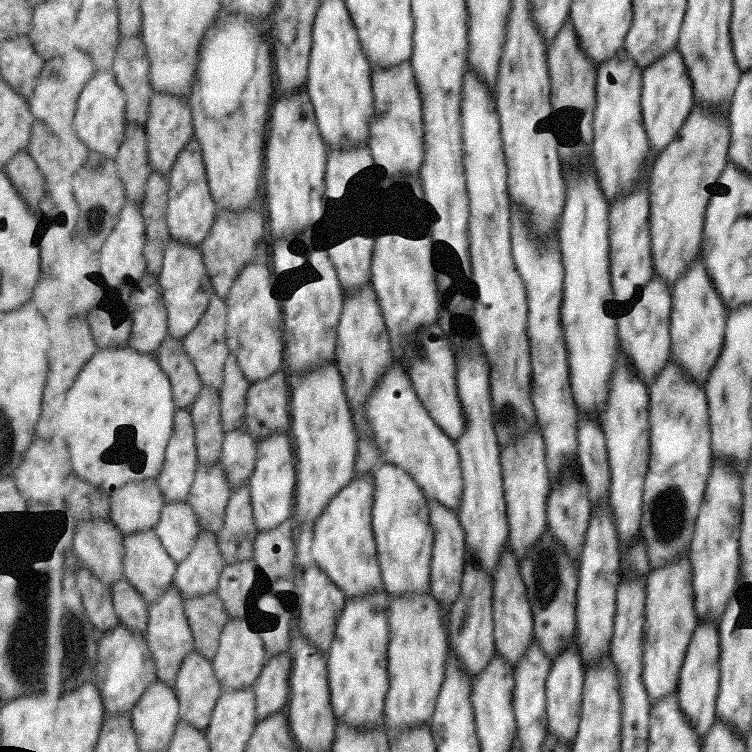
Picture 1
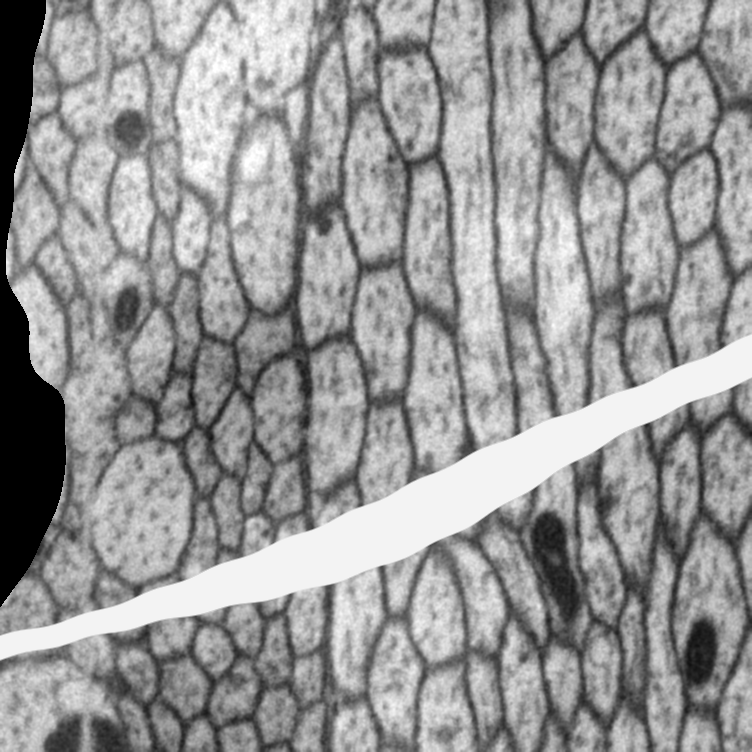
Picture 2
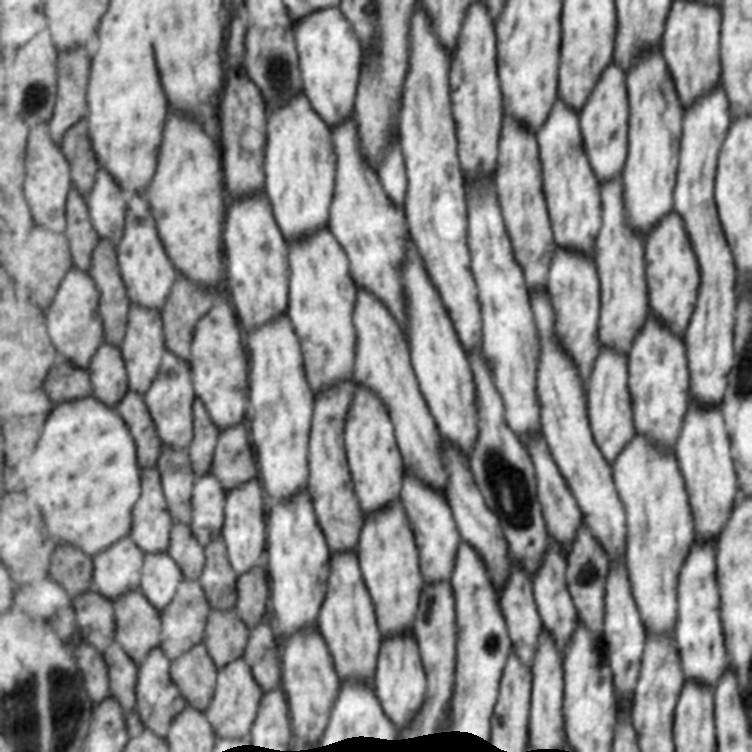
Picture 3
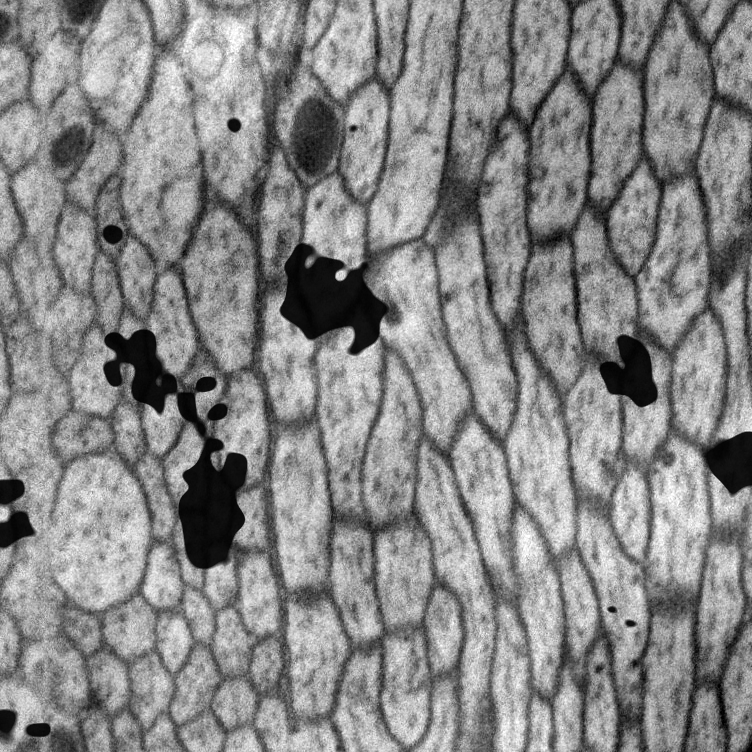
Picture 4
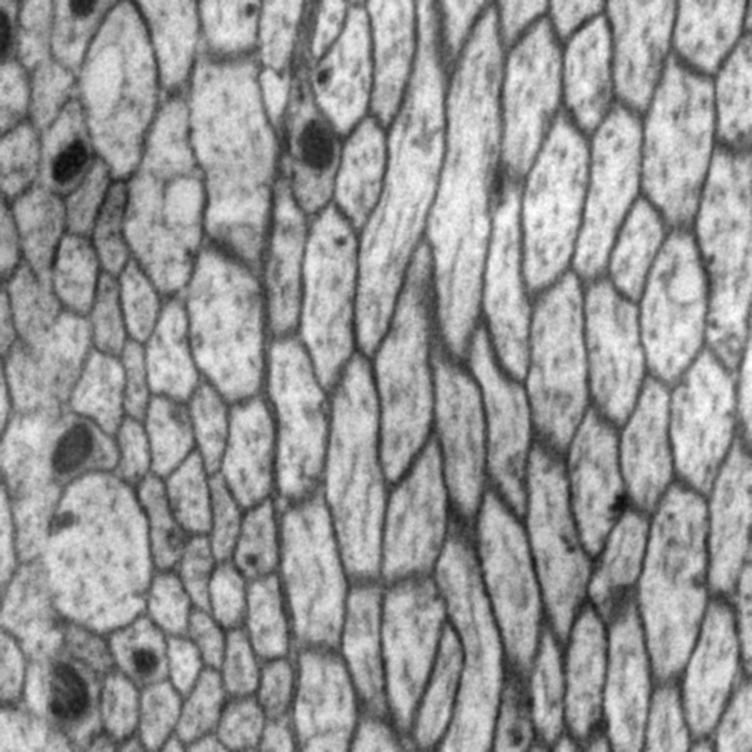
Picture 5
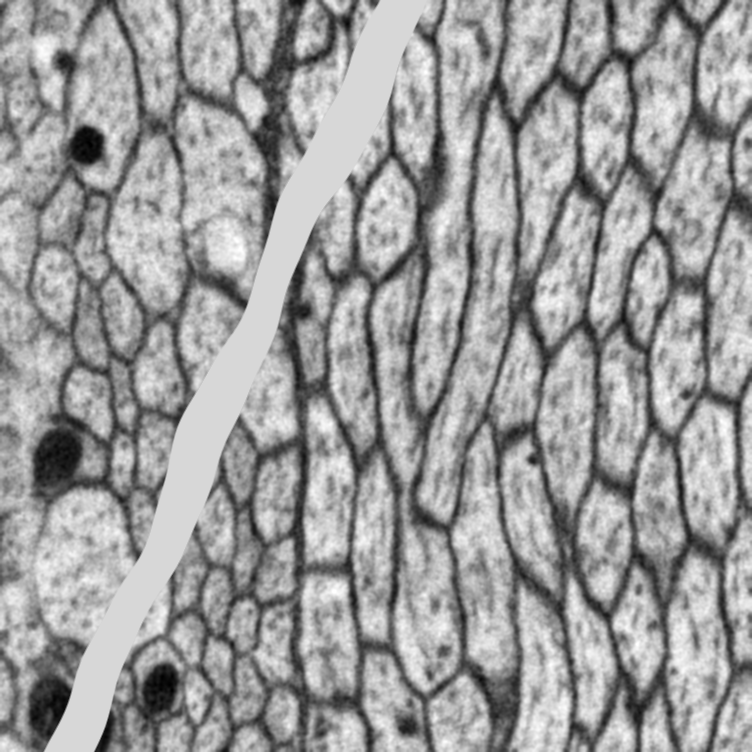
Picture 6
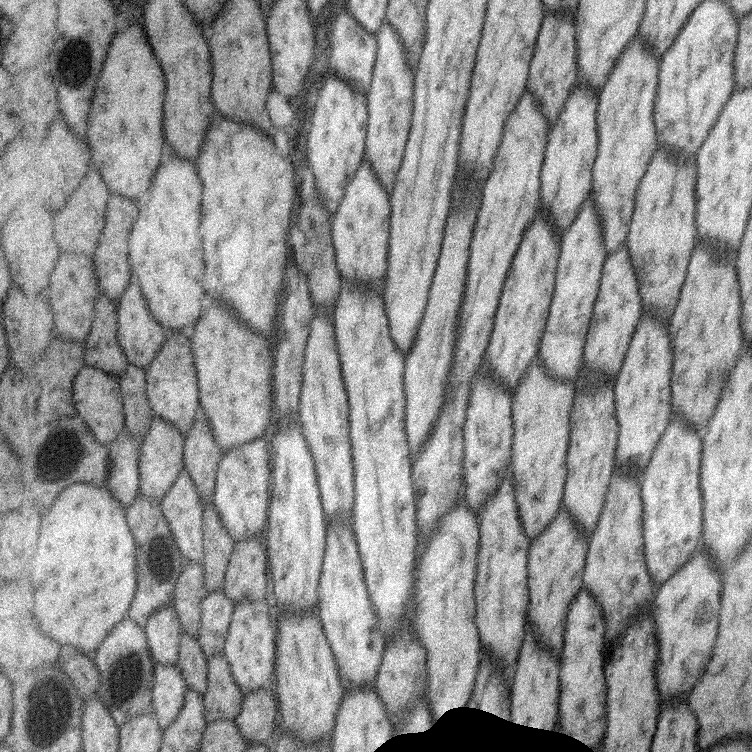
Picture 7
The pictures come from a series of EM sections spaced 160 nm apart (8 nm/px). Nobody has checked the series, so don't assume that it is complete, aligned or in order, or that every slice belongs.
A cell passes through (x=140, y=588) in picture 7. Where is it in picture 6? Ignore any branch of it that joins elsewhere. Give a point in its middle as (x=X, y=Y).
(x=191, y=571)

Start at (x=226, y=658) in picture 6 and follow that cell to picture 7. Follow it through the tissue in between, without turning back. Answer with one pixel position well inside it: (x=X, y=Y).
(x=193, y=664)

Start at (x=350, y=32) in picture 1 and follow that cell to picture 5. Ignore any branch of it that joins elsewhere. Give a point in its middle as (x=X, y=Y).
(x=331, y=259)

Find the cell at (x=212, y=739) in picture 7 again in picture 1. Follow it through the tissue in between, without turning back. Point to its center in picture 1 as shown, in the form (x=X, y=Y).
(x=242, y=584)

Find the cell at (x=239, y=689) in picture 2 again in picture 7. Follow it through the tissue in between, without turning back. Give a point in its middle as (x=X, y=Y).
(x=184, y=737)

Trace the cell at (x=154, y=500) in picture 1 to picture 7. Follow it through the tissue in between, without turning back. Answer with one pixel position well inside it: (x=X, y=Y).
(x=127, y=668)

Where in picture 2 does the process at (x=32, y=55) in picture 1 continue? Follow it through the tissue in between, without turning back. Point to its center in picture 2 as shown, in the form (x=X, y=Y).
(x=51, y=150)

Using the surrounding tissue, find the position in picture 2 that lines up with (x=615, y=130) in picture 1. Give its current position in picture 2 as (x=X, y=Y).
(x=645, y=201)

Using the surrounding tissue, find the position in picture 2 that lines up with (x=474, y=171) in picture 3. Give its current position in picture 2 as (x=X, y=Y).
(x=554, y=258)

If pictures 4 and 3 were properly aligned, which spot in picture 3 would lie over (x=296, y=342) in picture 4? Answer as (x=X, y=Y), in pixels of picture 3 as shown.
(x=272, y=295)

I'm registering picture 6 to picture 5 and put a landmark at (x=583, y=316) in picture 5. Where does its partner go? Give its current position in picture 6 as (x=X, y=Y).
(x=598, y=323)

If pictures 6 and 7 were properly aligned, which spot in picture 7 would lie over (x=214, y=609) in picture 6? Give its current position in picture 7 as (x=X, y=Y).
(x=184, y=579)

